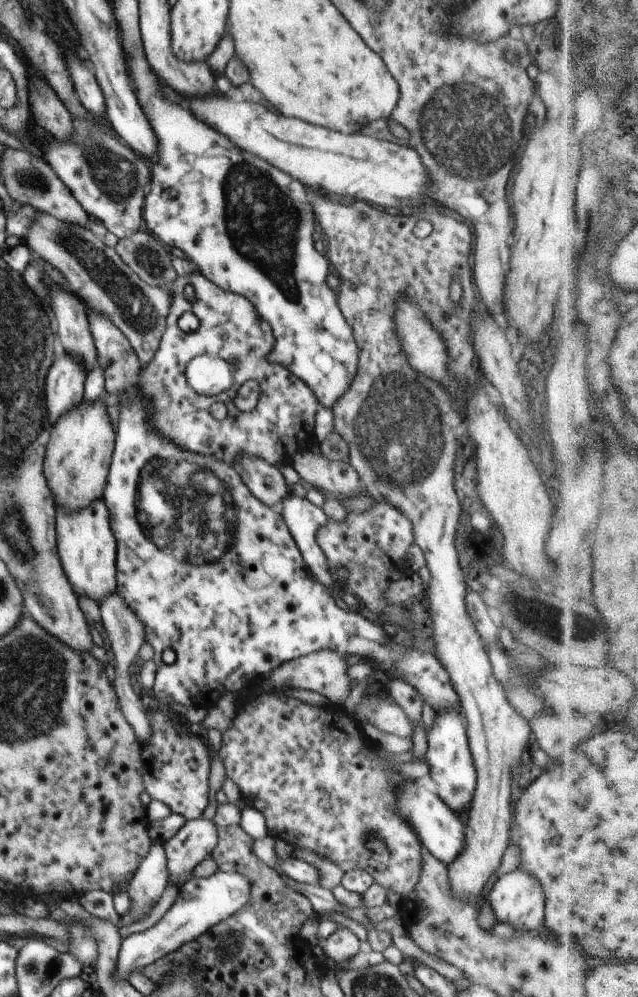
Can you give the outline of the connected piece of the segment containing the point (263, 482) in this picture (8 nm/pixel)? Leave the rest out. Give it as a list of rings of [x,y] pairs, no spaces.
[[[239,457],[238,470],[249,491],[266,506],[278,508],[290,496],[290,487],[277,466],[269,465],[258,457]]]

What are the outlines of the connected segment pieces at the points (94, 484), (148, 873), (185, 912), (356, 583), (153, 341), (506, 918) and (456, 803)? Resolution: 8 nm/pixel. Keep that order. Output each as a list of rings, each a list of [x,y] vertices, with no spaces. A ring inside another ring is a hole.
[[[102,397],[97,398],[92,405],[87,405],[83,400],[82,405],[61,416],[51,427],[43,460],[44,474],[56,506],[62,506],[70,512],[88,508],[94,501],[103,498],[115,449],[115,431],[106,408]]]
[[[152,841],[151,849],[140,863],[126,889],[131,903],[125,915],[120,916],[118,928],[139,921],[156,906],[169,884],[169,868],[164,843]]]
[[[218,870],[208,878],[199,879],[192,876],[180,888],[173,905],[157,924],[123,939],[115,966],[117,977],[128,981],[127,979],[134,972],[142,970],[167,954],[177,951],[191,940],[197,939],[215,924],[226,920],[234,912],[246,906],[250,893],[251,884],[247,877],[240,873],[224,873]]]
[[[375,502],[372,508],[364,514],[350,513],[347,520],[340,523],[329,519],[328,524],[319,528],[316,538],[320,548],[328,557],[331,575],[335,582],[339,581],[334,573],[338,564],[348,568],[348,580],[344,583],[349,591],[354,593],[360,601],[364,602],[374,614],[382,615],[383,623],[398,624],[406,622],[406,614],[401,605],[391,605],[383,595],[384,589],[394,580],[410,576],[404,564],[396,564],[404,560],[406,551],[415,542],[413,526],[398,509],[387,503]]]
[[[38,211],[25,234],[24,244],[40,259],[55,266],[64,276],[64,282],[76,296],[90,309],[108,315],[112,322],[126,335],[136,351],[142,368],[154,358],[163,332],[166,330],[167,316],[173,303],[173,286],[159,287],[144,282],[123,260],[114,247],[108,247],[86,227],[64,222],[44,211]]]
[[[521,868],[498,877],[486,899],[494,911],[497,922],[506,922],[516,933],[543,932],[545,894],[536,877]],[[542,928],[542,930],[540,930]]]
[[[447,709],[436,713],[435,722],[428,732],[428,749],[425,755],[430,767],[429,774],[438,786],[438,796],[452,812],[464,812],[473,799],[477,772],[473,763],[467,739],[464,715],[457,709]]]

